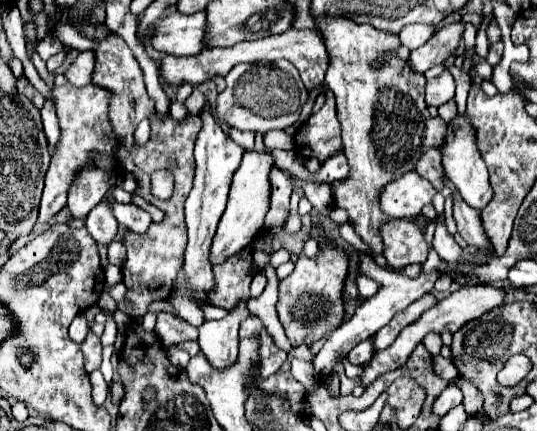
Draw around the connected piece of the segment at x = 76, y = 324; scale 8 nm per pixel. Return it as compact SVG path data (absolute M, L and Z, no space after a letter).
M84 313L76 315L76 319L74 319L72 325L70 325L70 339L72 339L74 343L82 343L82 341L86 339L86 335L88 335L88 329L90 329L90 325L88 325Z

